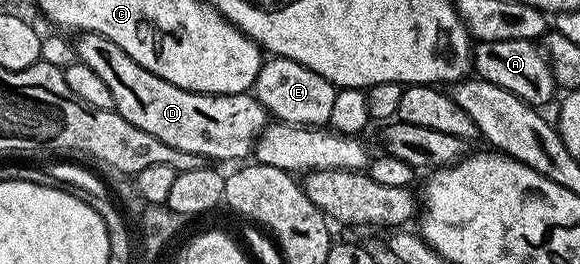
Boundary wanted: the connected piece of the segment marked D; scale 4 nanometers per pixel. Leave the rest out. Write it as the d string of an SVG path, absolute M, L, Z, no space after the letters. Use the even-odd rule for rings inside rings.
M86 32L78 35L75 40L75 47L77 50L77 59L80 63L91 66L91 70L95 70L95 74L99 74L101 81L107 85L107 90L111 90L111 98L113 99L113 108L123 118L127 118L127 122L131 122L131 126L139 126L139 130L147 130L147 134L155 134L155 138L159 138L159 142L163 142L167 146L175 146L175 150L187 150L187 154L195 154L196 156L204 158L209 162L221 162L217 160L237 160L233 162L241 162L252 153L253 146L257 142L259 133L266 128L267 125L267 109L264 104L257 101L256 96L249 92L240 92L239 94L231 94L230 96L218 96L207 92L188 92L179 86L175 86L171 82L167 82L163 78L159 78L155 74L151 74L151 70L147 70L143 66L139 66L139 62L135 62L135 58L131 58L131 54L127 54L119 46L115 46L115 42L111 42L111 38L103 38L94 32Z

